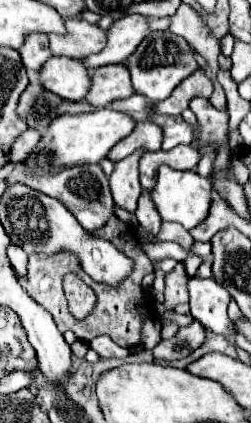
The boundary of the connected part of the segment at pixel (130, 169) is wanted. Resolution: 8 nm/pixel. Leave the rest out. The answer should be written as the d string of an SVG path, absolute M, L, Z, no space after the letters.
M138 150L128 158L116 162L114 172L110 174L110 188L112 188L114 202L128 212L136 210L136 202L142 194L142 186L138 180L138 160L142 154L144 152Z

